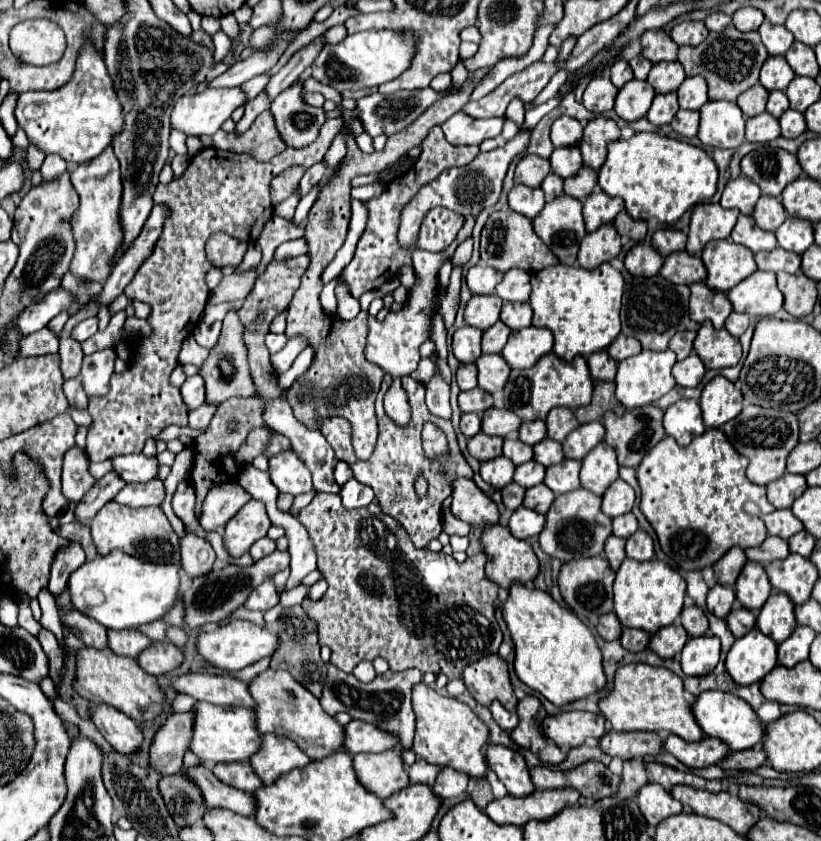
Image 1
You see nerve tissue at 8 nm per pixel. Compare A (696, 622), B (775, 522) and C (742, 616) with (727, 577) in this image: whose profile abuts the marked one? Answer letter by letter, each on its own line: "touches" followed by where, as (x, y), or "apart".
A: apart
B: apart
C: apart

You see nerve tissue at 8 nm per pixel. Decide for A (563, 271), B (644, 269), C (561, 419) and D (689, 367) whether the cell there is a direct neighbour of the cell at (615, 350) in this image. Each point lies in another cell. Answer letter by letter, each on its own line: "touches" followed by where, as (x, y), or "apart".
A: touches (613, 340)
B: apart
C: apart
D: apart

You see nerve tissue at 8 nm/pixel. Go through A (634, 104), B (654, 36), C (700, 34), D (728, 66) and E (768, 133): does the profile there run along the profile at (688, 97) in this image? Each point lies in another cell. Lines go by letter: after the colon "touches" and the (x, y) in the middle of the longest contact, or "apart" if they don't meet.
A: apart
B: apart
C: apart
D: touches (705, 82)
E: apart

